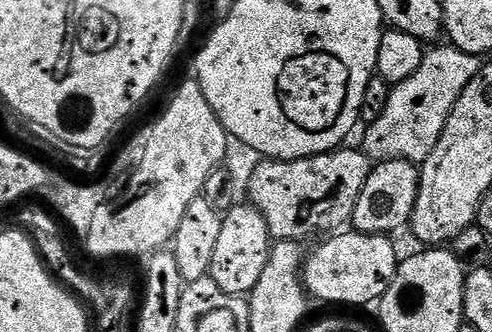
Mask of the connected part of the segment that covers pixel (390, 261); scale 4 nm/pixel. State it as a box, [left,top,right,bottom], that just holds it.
[303,231,400,305]

